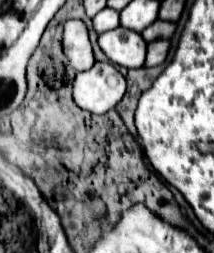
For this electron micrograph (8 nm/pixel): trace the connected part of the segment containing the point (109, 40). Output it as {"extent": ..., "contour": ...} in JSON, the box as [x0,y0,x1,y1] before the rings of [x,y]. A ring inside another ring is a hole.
{"extent":[98,28,146,68],"contour":[[[114,28],[98,36],[102,52],[110,58],[112,64],[124,68],[142,68],[146,58],[146,42],[138,32],[126,28]]]}

